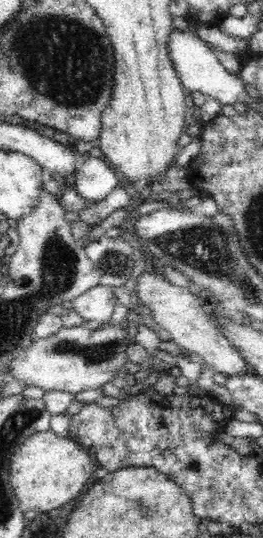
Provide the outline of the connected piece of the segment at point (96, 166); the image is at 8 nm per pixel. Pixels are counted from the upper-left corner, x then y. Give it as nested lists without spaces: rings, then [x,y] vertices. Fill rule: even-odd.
[[[85,158],[81,168],[76,172],[75,189],[81,198],[99,203],[104,200],[119,182],[115,172],[105,160],[100,158]]]

